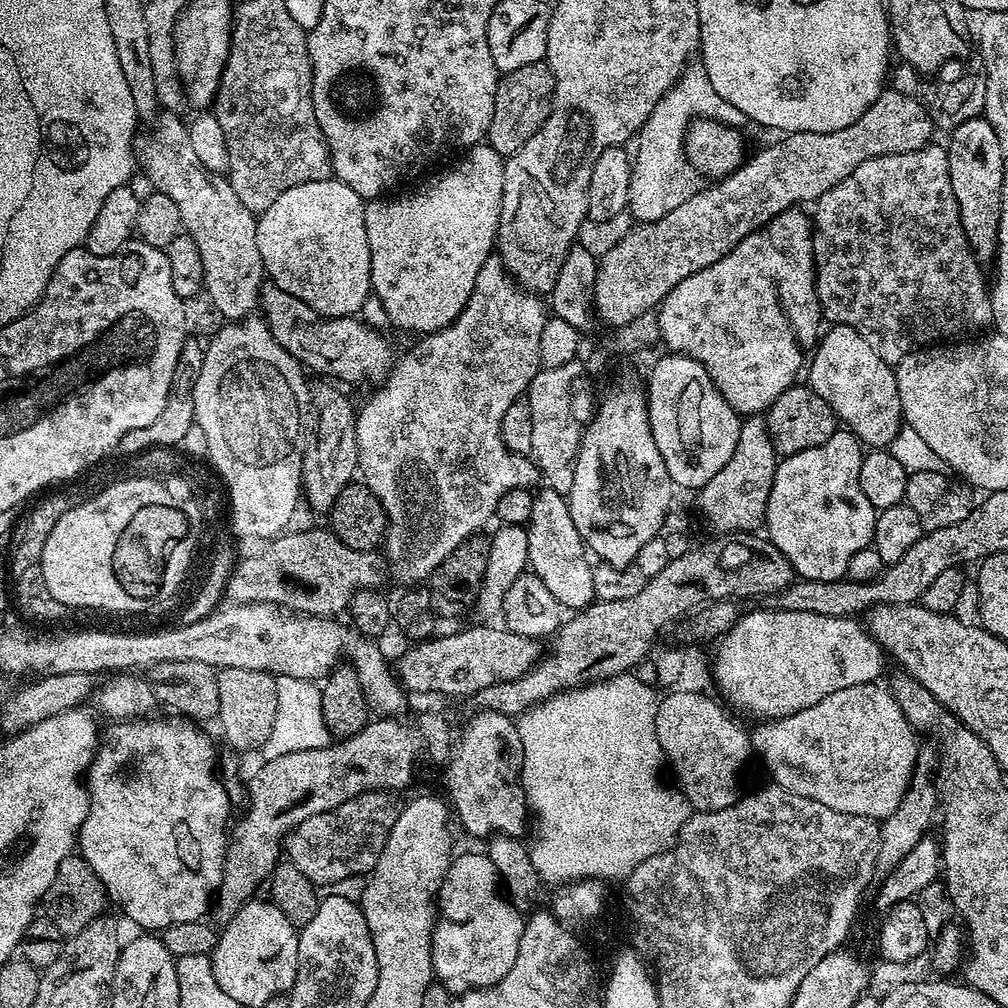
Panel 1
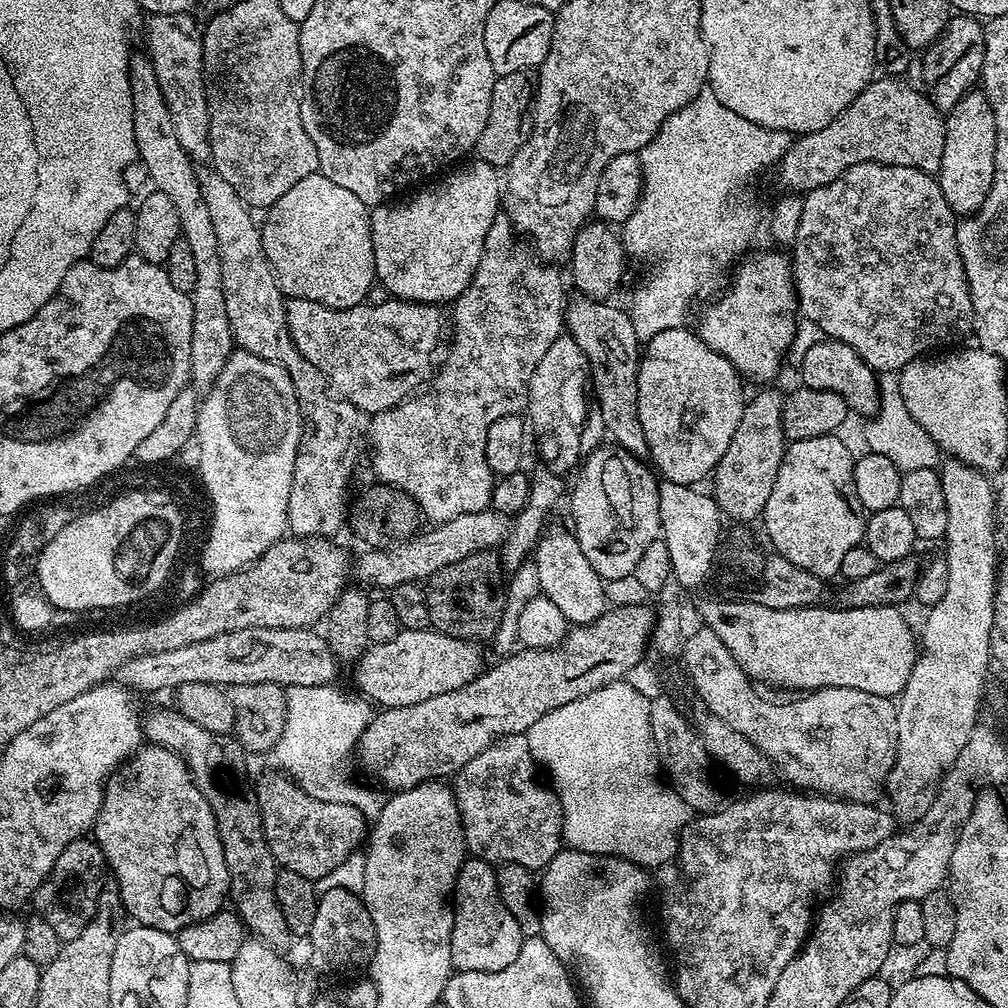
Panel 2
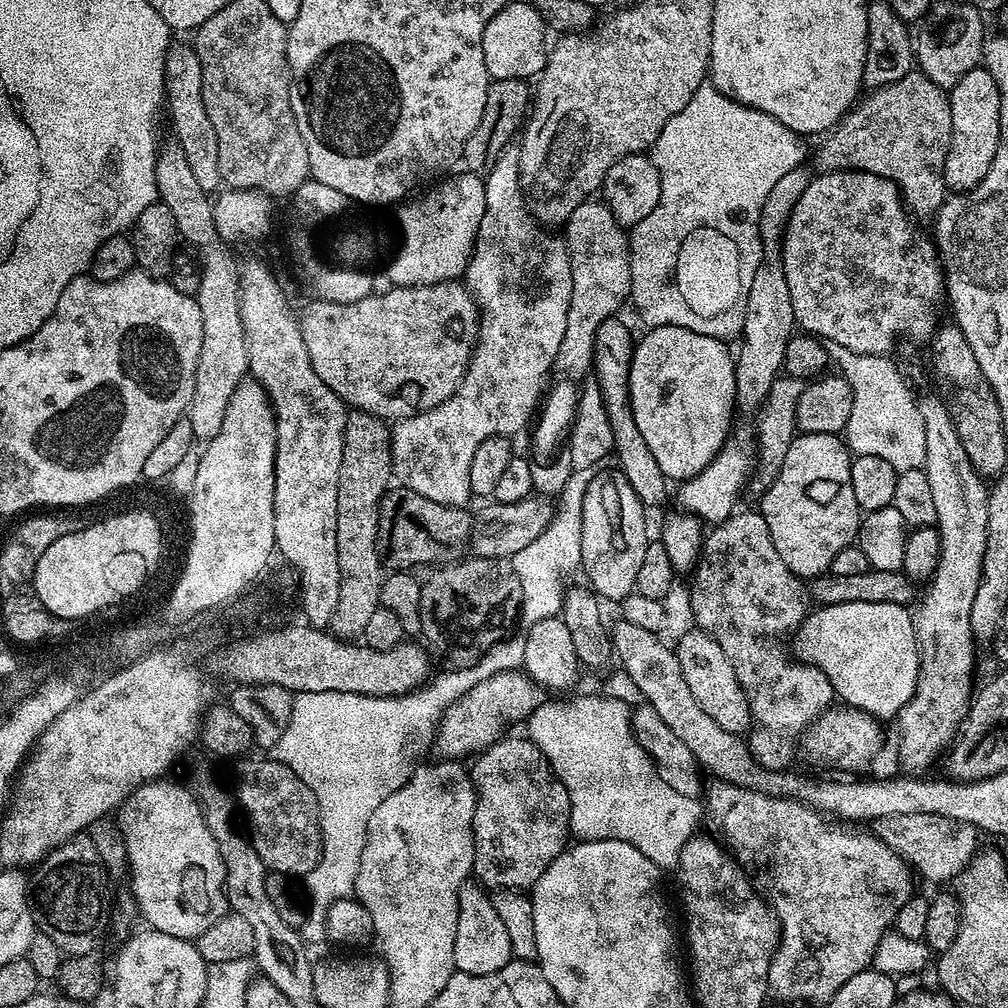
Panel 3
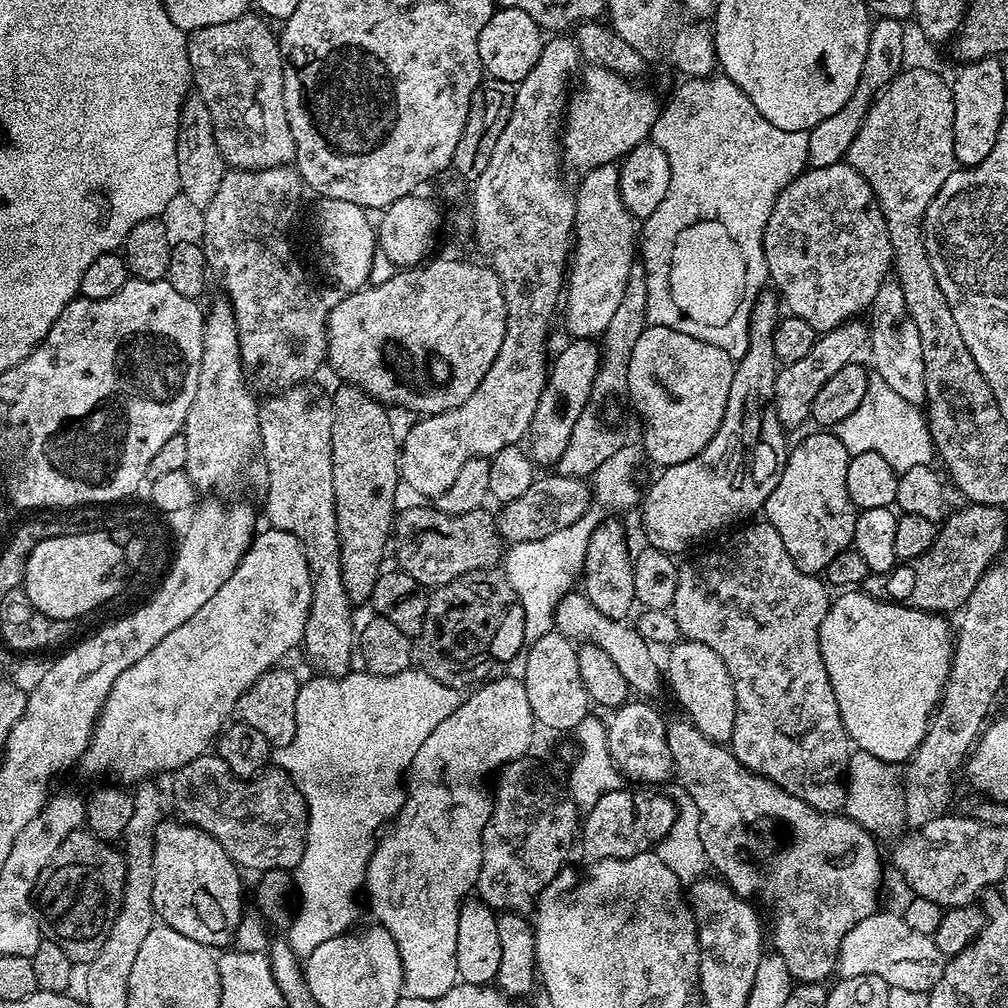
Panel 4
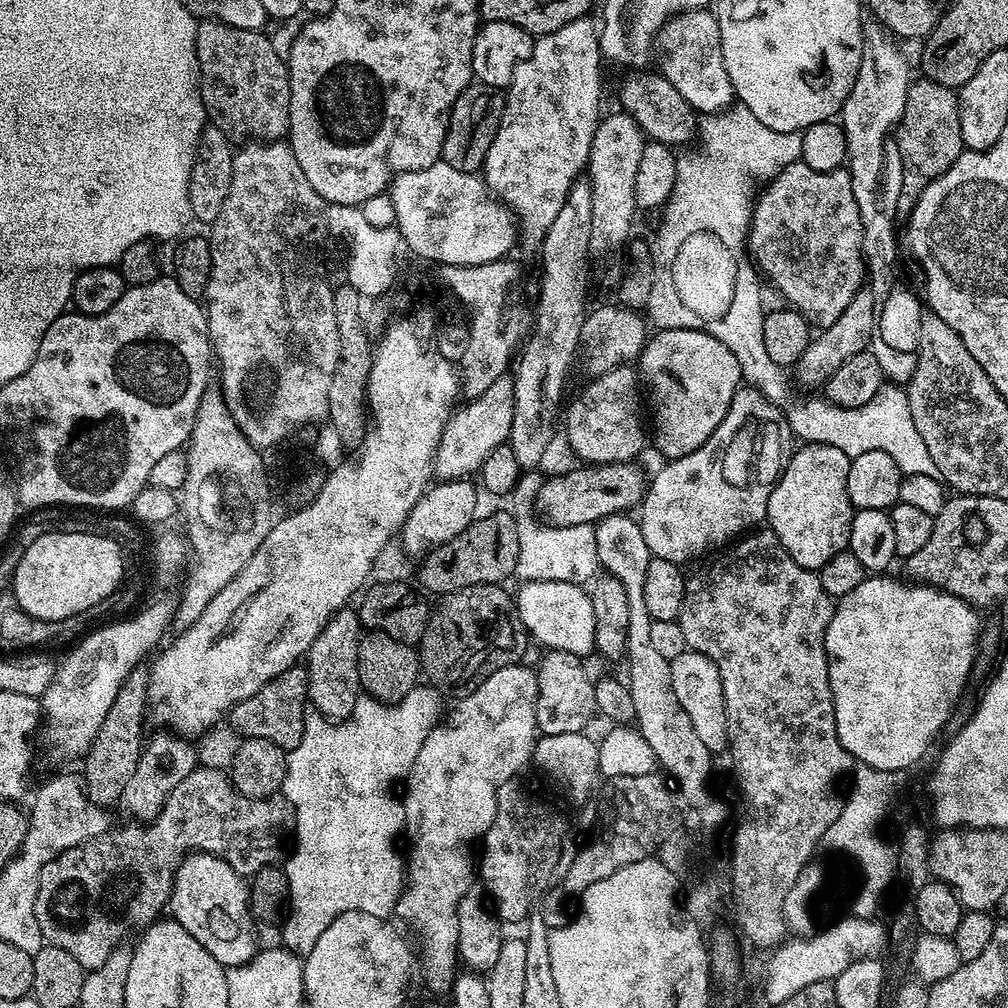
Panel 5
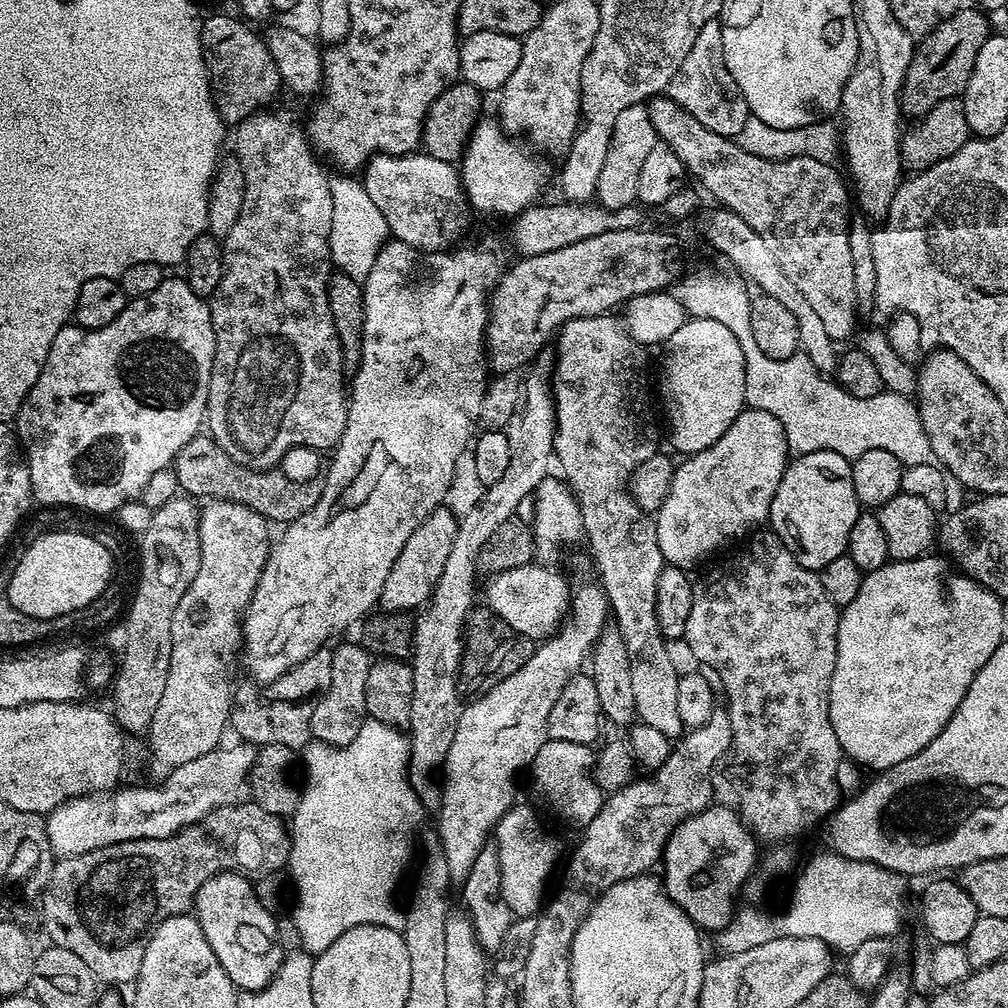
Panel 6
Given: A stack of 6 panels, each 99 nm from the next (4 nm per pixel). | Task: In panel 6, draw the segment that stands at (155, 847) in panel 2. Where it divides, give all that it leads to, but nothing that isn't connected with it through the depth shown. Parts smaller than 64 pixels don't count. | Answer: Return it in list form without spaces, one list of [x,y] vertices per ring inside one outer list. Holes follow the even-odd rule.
[[[221,870],[204,880],[196,892],[194,915],[202,926],[202,934],[206,934],[206,942],[210,942],[210,950],[218,954],[222,970],[230,974],[237,989],[256,991],[271,982],[278,964],[267,960],[267,956],[278,944],[278,920],[258,902],[253,881],[247,875]]]

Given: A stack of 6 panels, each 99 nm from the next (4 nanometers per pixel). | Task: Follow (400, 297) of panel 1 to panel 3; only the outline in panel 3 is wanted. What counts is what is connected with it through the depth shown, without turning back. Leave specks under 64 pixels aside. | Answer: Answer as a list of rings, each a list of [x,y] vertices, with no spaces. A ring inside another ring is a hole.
[[[460,170],[457,176],[451,176],[444,178],[449,180],[436,182],[441,184],[433,183],[429,192],[421,191],[417,200],[408,198],[395,205],[396,213],[388,228],[389,264],[386,265],[393,285],[405,288],[437,284],[467,273],[478,226],[486,212],[486,190],[477,173]]]

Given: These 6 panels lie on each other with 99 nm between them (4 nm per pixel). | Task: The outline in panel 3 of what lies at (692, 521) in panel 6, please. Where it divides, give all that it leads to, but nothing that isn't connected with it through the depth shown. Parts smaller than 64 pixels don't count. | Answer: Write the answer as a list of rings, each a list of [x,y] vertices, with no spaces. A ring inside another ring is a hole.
[[[801,166],[790,170],[786,178],[781,178],[772,187],[762,206],[762,218],[759,219],[760,237],[762,238],[762,262],[758,262],[758,270],[754,270],[754,282],[750,282],[748,295],[743,301],[744,320],[742,316],[742,332],[744,341],[740,344],[740,352],[735,353],[736,361],[736,412],[748,422],[755,421],[760,407],[766,402],[766,394],[770,394],[770,386],[776,377],[781,375],[784,367],[784,355],[788,339],[794,335],[797,327],[794,318],[794,306],[790,302],[790,286],[786,286],[786,270],[782,250],[784,249],[784,231],[788,225],[794,206],[798,206],[798,198],[810,186],[814,175],[813,169]],[[737,425],[729,433],[722,450],[711,460],[709,466],[694,478],[683,481],[677,488],[679,507],[691,515],[699,516],[701,521],[717,524],[737,509],[738,498],[747,480],[757,471],[759,449],[756,446],[755,429],[751,426]]]

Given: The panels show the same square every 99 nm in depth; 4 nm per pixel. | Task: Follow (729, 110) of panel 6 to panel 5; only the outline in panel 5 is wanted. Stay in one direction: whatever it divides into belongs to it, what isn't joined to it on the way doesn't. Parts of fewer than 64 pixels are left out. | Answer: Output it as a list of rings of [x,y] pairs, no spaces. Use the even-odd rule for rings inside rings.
[[[685,9],[673,13],[653,37],[652,52],[658,56],[658,70],[678,94],[686,98],[693,111],[714,114],[727,109],[735,99],[733,84],[722,58],[721,30],[713,11]]]

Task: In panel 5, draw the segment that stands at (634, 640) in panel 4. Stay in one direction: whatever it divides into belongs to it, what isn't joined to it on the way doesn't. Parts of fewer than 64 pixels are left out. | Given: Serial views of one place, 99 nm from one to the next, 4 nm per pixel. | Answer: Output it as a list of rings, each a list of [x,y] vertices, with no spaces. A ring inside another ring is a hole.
[[[529,580],[515,593],[519,623],[548,650],[569,652],[581,658],[593,655],[596,646],[592,597],[581,585],[558,580]]]

